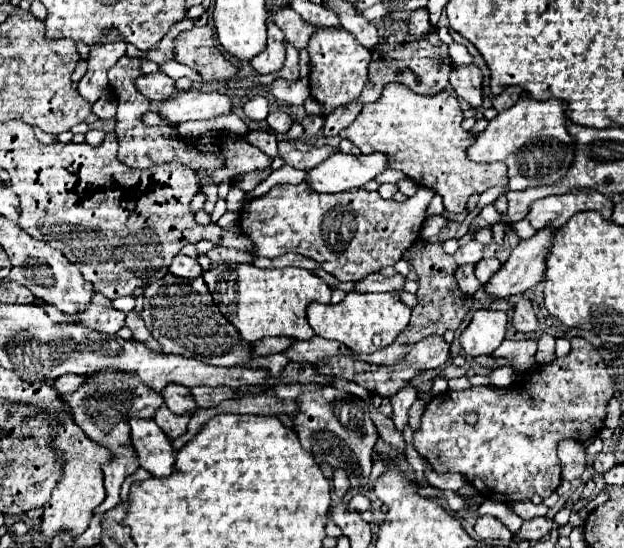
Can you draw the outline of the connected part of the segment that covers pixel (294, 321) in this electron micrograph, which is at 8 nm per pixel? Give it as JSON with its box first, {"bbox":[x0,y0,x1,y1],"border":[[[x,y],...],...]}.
{"bbox":[203,264,331,342],"border":[[[239,264],[235,268],[213,268],[203,274],[205,284],[227,320],[239,330],[243,342],[255,342],[265,336],[285,336],[293,340],[309,340],[315,336],[307,322],[305,308],[311,302],[329,304],[331,288],[309,270],[285,268],[285,270],[261,270],[253,264]]]}

